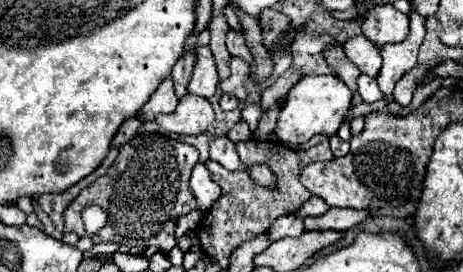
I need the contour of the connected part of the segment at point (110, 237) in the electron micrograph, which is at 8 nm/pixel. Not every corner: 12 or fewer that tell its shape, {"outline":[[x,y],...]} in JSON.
{"outline":[[156,133],[120,147],[104,177],[64,213],[84,237],[82,209],[110,223],[94,243],[176,245],[196,209],[196,147]]}

